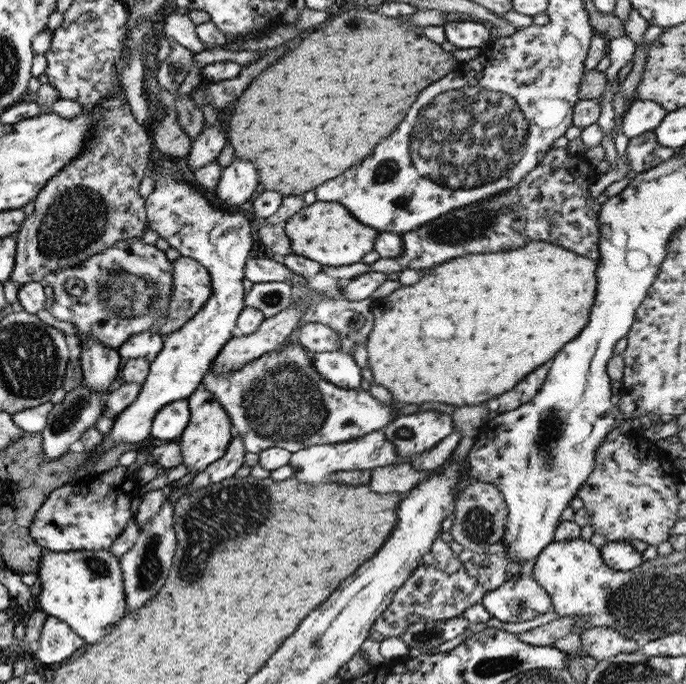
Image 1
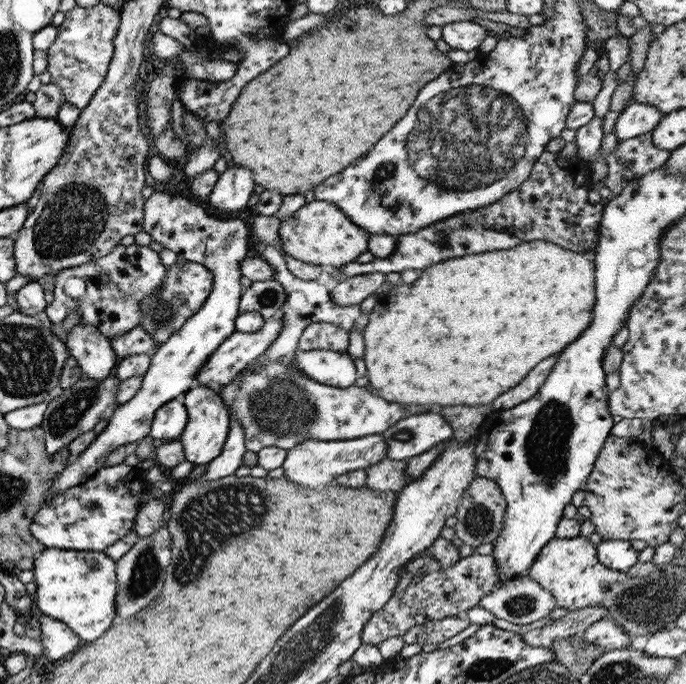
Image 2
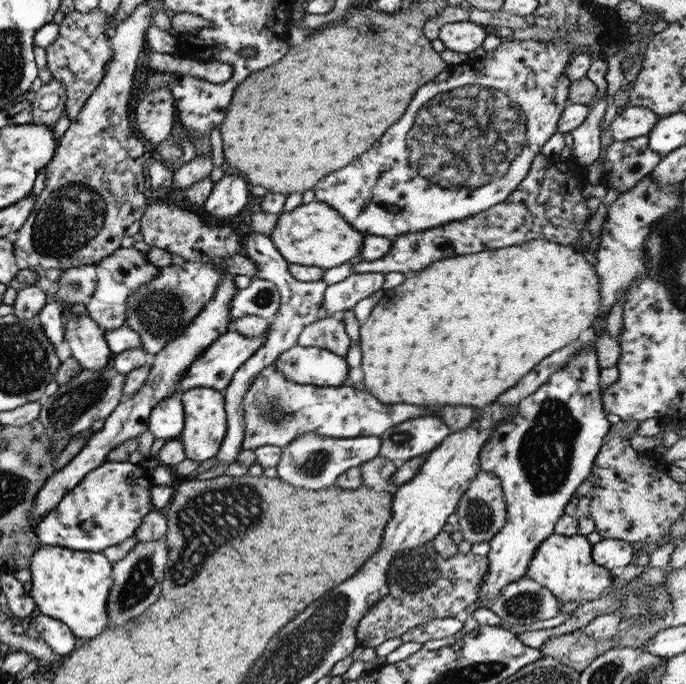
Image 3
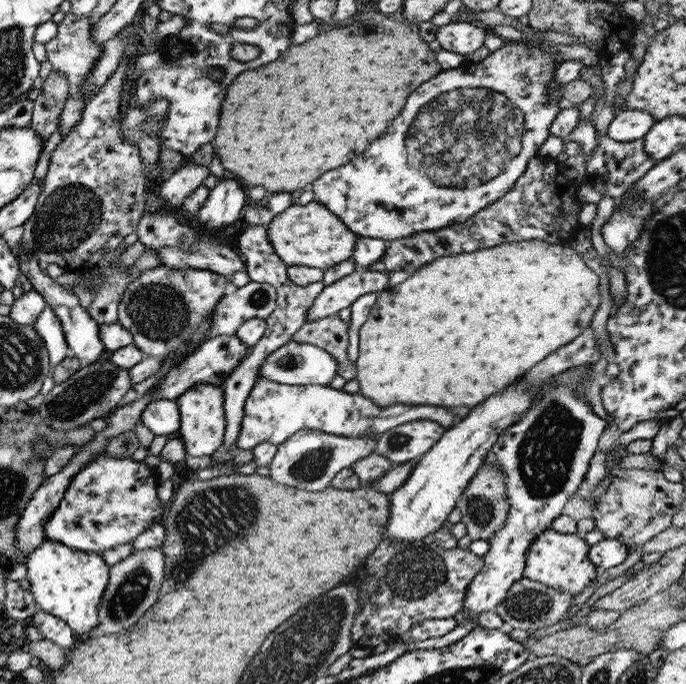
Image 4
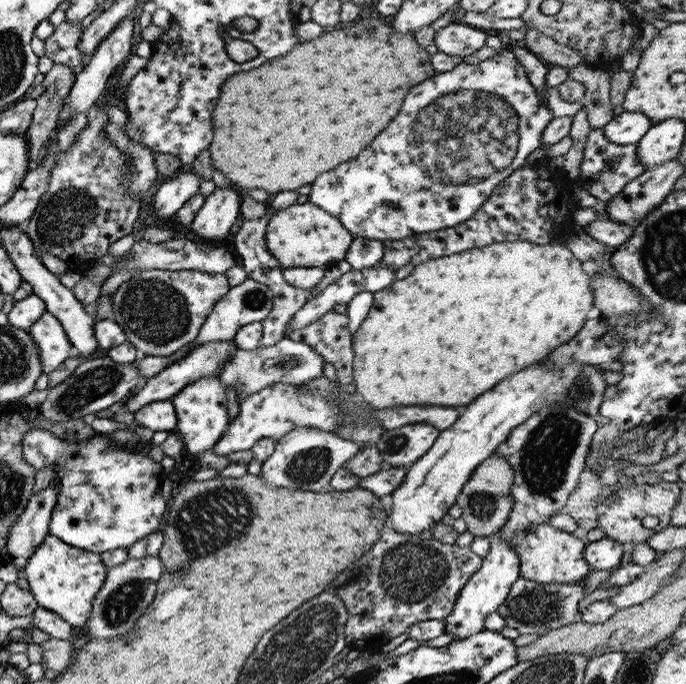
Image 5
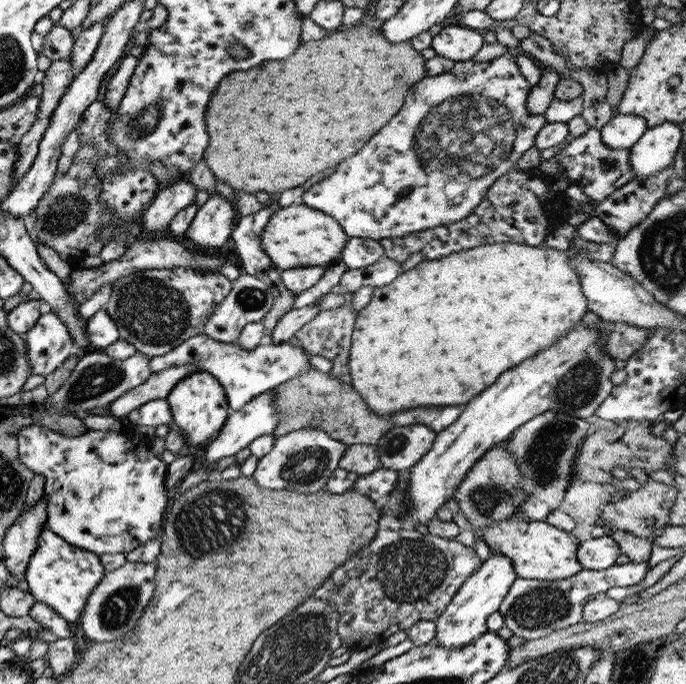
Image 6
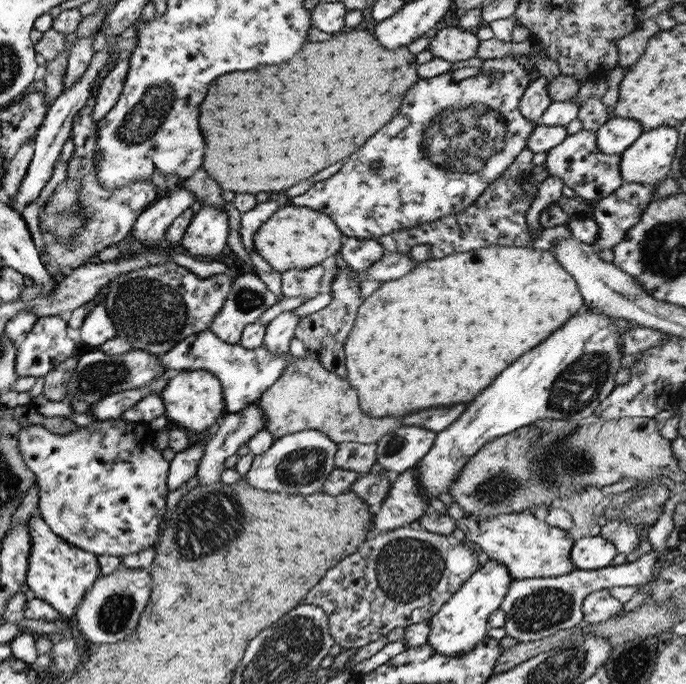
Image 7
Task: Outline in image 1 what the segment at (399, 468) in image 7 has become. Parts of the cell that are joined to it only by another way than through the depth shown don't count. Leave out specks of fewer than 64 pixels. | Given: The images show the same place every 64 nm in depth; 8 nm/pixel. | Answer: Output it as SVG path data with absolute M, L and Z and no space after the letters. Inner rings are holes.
M437 411L398 415L383 429L386 439L400 457L420 455L438 445L453 431L452 417Z

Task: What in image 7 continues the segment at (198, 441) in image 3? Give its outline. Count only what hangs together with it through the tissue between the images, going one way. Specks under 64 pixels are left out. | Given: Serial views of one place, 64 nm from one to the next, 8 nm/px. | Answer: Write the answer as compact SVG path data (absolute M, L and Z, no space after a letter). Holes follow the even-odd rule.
M184 369L171 374L161 392L167 418L175 426L188 430L193 441L203 437L209 428L226 416L223 388L218 377L207 370Z

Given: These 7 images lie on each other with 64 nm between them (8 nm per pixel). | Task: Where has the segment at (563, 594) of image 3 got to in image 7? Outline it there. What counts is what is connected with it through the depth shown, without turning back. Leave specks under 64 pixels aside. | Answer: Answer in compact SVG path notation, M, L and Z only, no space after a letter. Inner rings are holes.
M529 512L502 514L494 518L480 518L465 514L456 522L456 530L464 532L467 542L475 542L484 550L489 560L497 560L508 569L510 577L515 580L556 578L566 576L576 570L571 561L571 548L574 540L567 531L538 520Z

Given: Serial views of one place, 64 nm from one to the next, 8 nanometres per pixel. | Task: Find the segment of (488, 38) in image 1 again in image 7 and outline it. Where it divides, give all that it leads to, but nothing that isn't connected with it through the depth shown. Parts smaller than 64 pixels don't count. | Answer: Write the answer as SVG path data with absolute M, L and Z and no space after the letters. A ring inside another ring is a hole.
M444 28L429 40L429 50L433 57L457 63L477 56L480 39L473 31L460 28Z

